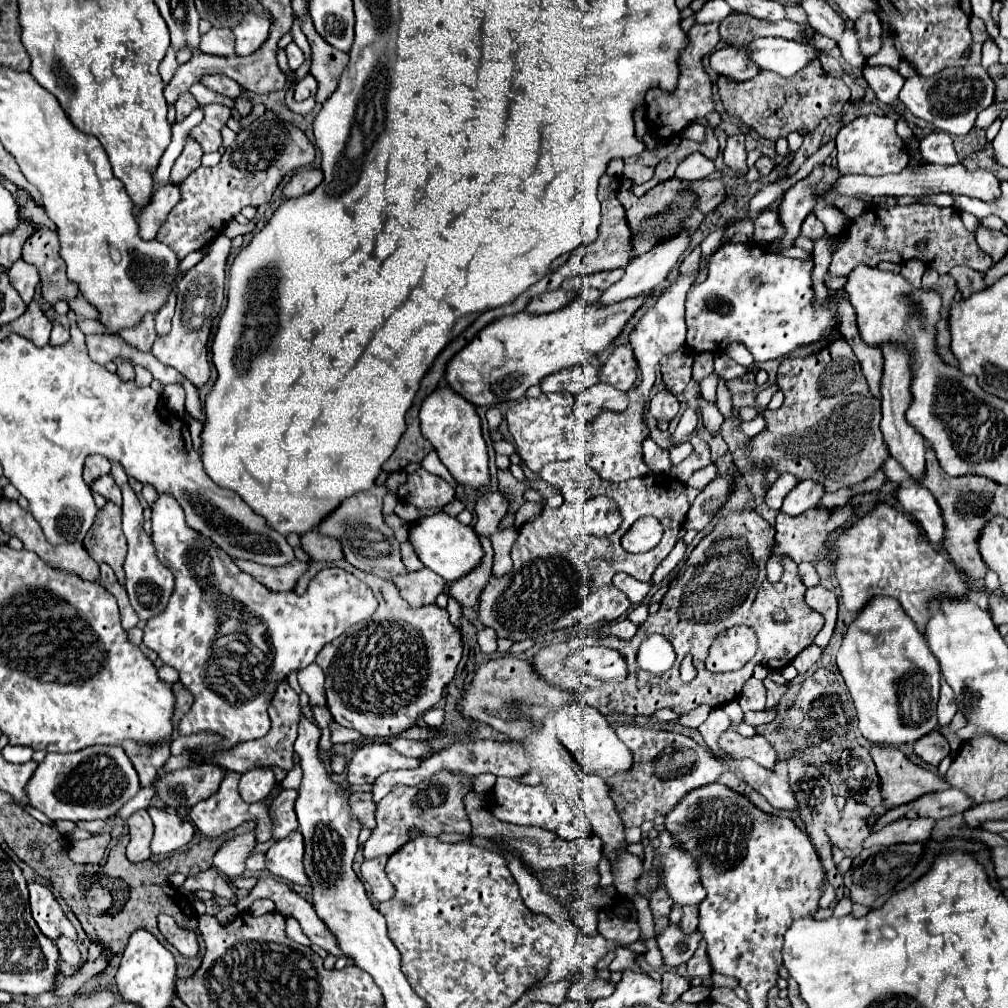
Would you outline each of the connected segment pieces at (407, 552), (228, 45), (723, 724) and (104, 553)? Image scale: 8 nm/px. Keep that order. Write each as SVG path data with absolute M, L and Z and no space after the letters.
M405 541L405 543L401 545L401 555L403 555L403 563L405 563L405 567L407 567L409 571L419 571L419 569L423 569L423 563L419 561L419 557L417 557L417 553L415 553L415 549L413 549L413 545L411 545L409 541Z
M209 29L207 33L201 35L201 43L199 49L203 53L211 53L211 55L233 55L233 37L231 37L231 29Z
M713 709L707 717L707 721L703 725L699 725L699 733L703 735L705 739L705 745L713 751L713 753L719 753L719 755L727 755L721 745L719 745L719 737L725 733L725 729L729 727L729 717L723 709Z
M107 503L95 517L91 531L83 541L87 553L97 563L107 563L117 575L117 581L125 585L123 561L127 553L127 543L121 531L121 509L113 503Z

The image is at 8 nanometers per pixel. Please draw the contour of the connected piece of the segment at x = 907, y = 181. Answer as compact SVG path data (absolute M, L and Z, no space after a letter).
M961 163L955 165L923 165L923 167L905 167L901 173L883 175L883 177L863 177L863 175L843 175L833 187L833 191L843 195L931 195L931 193L949 193L949 195L967 195L983 201L995 201L999 197L999 179L989 171L969 171Z

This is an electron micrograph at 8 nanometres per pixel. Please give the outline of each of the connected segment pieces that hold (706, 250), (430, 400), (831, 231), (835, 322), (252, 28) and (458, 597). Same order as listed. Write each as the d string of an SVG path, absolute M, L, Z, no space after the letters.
M717 229L717 231L709 233L709 235L707 235L707 239L701 243L701 249L703 249L703 259L701 259L701 267L699 267L699 269L703 269L703 267L705 267L707 257L709 257L709 255L713 253L713 249L721 243L721 237L723 237L723 229Z
M439 387L423 399L421 411L421 433L433 443L441 463L451 471L451 475L467 487L483 489L489 483L487 467L487 443L481 433L481 419L475 411L475 405L455 393L451 387Z
M819 195L819 201L817 201L813 213L819 221L823 221L827 235L839 235L839 233L843 233L844 228L849 224L849 220L845 215L836 212L835 207L823 205L823 195Z
M725 243L711 257L709 277L705 283L695 285L687 293L687 347L697 353L709 351L719 353L733 341L743 343L757 363L779 359L795 349L811 345L821 339L837 337L841 315L837 311L837 301L849 299L843 289L829 291L825 301L817 301L813 289L813 261L811 259L787 259L765 251L755 243Z
M249 11L243 15L243 21L233 27L235 35L235 55L243 57L259 49L259 45L267 39L269 33L269 21L261 19L257 13Z
M479 535L481 545L485 549L485 557L483 557L483 565L479 565L479 569L475 569L475 573L469 573L467 577L463 577L463 581L455 581L455 585L449 585L449 595L461 605L461 607L475 607L477 605L477 597L483 591L483 587L487 585L487 577L491 573L491 565L493 565L493 549L491 543L487 543L487 539L483 535Z

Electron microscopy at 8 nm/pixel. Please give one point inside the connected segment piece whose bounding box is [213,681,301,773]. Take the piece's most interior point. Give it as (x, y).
(276, 748)

